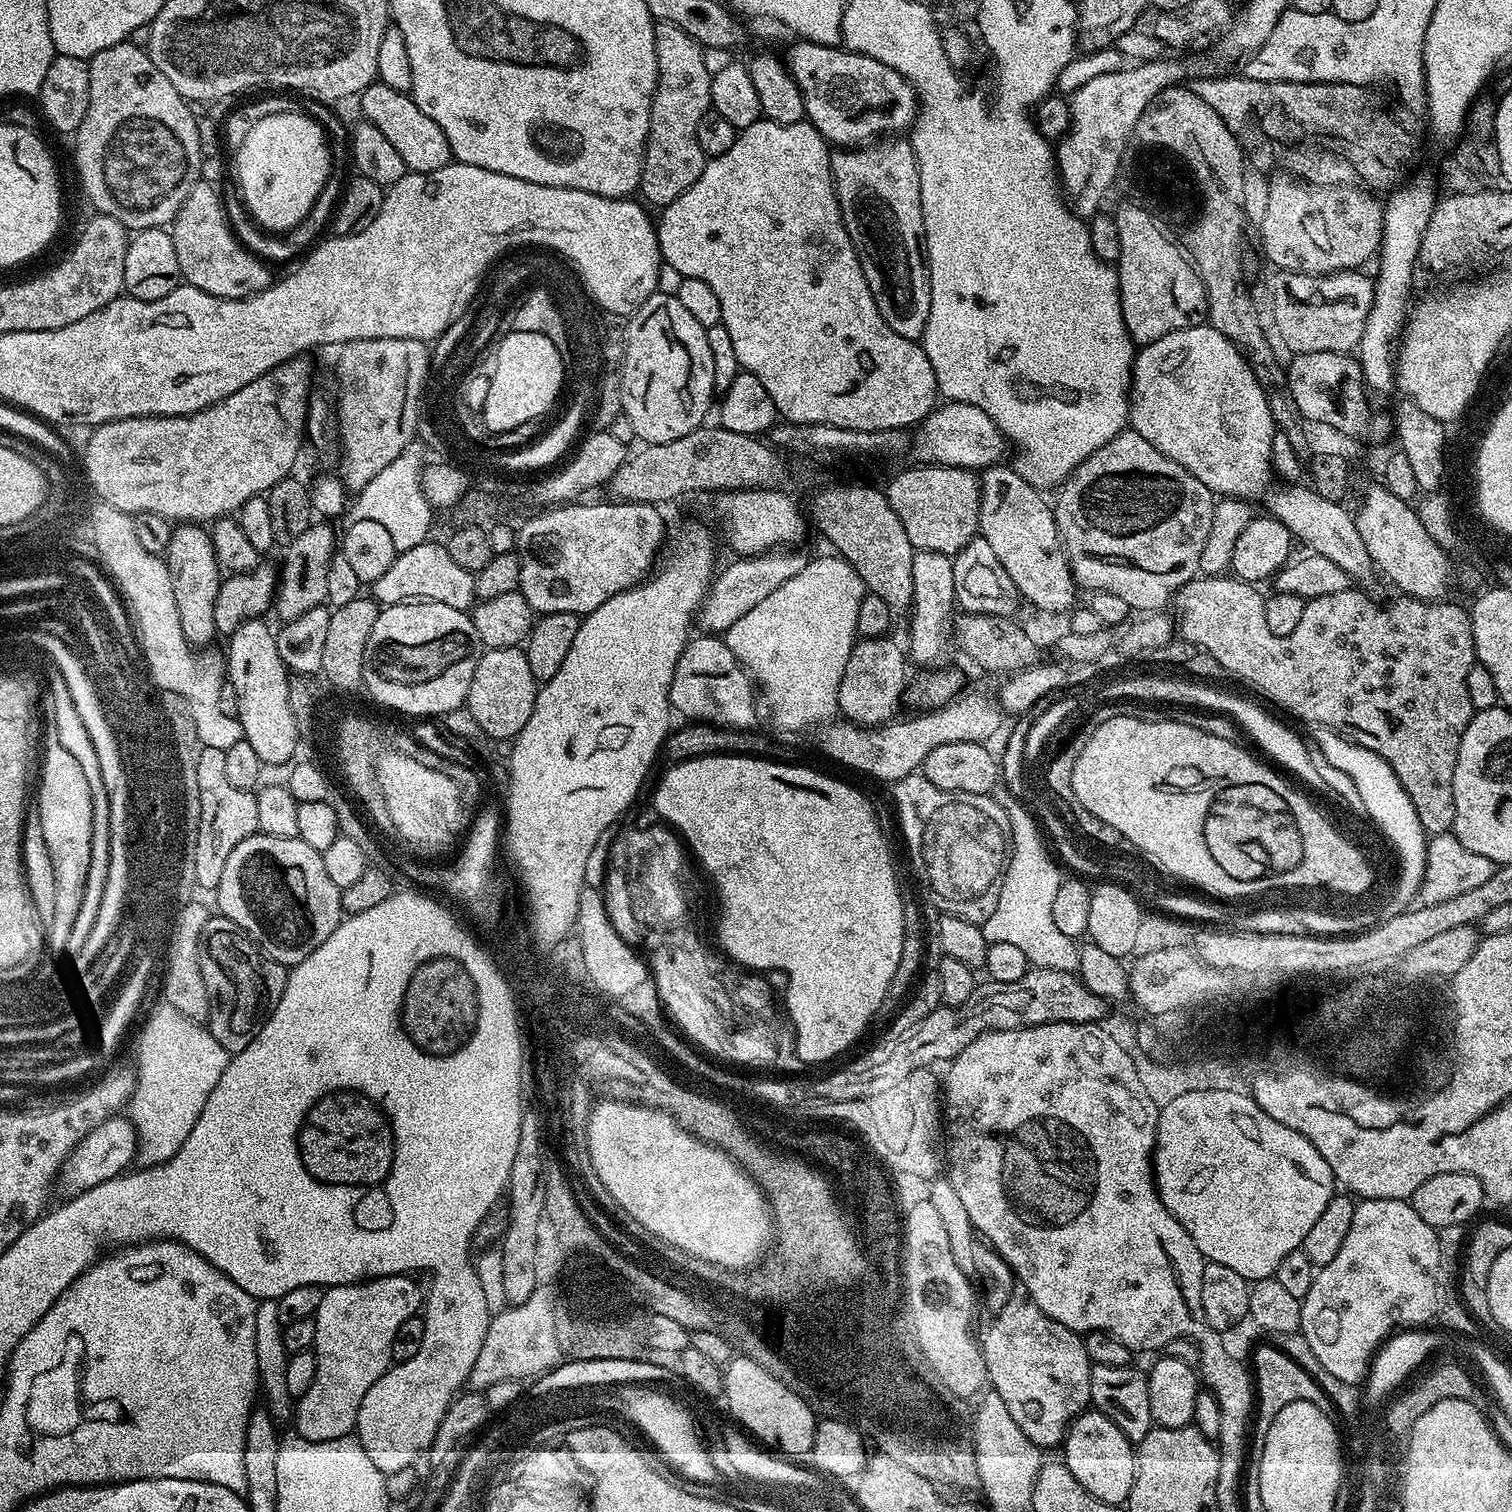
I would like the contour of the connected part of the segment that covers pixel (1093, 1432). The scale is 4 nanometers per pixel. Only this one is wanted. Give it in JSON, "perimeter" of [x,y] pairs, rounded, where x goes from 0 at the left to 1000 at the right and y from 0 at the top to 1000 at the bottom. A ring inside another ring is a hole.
{"perimeter":[[[718,933],[708,941],[706,949],[703,952],[702,968],[716,980],[716,983],[724,991],[726,991],[732,995],[743,995],[746,991],[749,981],[750,980],[750,972],[751,972],[751,961],[750,956],[731,938],[724,933]]]}

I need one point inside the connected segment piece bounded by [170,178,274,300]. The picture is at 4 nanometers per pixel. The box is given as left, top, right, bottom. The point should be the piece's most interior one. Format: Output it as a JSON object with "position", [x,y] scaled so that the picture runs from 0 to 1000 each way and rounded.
{"position":[139,169]}

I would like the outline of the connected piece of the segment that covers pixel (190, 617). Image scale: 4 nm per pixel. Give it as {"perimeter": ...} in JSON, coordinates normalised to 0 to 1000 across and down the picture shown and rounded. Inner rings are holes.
{"perimeter":[[[124,345],[114,349],[110,372],[112,380],[112,388],[115,388],[115,401],[118,401],[120,418],[123,419],[125,426],[132,427],[139,425],[142,422],[144,423],[142,402],[147,384],[147,376],[142,366],[138,350]]]}

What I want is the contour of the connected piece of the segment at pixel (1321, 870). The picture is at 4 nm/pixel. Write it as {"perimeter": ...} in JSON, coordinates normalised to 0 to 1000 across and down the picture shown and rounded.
{"perimeter":[[[741,474],[729,478],[716,499],[713,499],[709,522],[721,538],[739,549],[760,572],[792,585],[794,590],[800,593],[828,593],[838,587],[859,589],[864,585],[882,585],[890,594],[903,592],[906,586],[905,575],[903,573],[905,567],[899,564],[841,508],[830,503],[823,493],[811,491],[811,488],[803,488],[803,485],[790,483],[790,480],[775,476],[755,477]]]}

